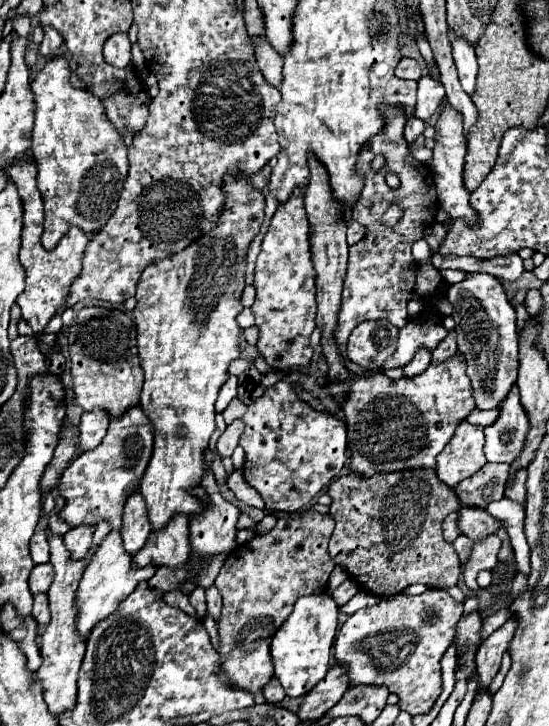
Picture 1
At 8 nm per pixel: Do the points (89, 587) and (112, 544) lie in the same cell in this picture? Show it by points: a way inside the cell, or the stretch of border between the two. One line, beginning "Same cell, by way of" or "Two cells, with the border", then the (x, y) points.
Same cell, by way of (100, 573)

